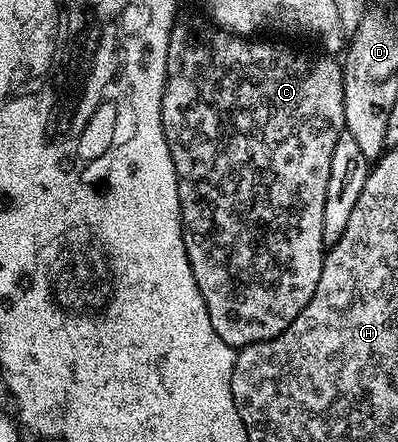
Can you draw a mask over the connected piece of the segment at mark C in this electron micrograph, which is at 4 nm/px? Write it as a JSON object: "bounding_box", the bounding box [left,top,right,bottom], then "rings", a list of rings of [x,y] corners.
{"bounding_box":[161,22,346,350],"rings":[[[182,22],[175,23],[170,41],[168,42],[168,62],[166,63],[166,85],[164,86],[164,98],[161,102],[161,128],[164,130],[166,145],[172,158],[172,166],[176,166],[176,182],[178,183],[178,193],[180,194],[180,214],[182,215],[182,237],[184,246],[188,254],[188,262],[192,266],[192,274],[196,278],[196,286],[206,303],[208,318],[212,322],[212,330],[224,338],[234,349],[241,350],[247,348],[249,344],[259,344],[265,340],[275,340],[288,326],[292,326],[294,319],[308,306],[312,294],[316,294],[316,282],[320,282],[320,270],[324,259],[324,198],[328,198],[328,174],[332,170],[332,150],[336,150],[336,142],[346,127],[344,122],[344,86],[342,85],[342,64],[333,55],[321,54],[322,56],[309,56],[306,52],[297,52],[294,48],[289,48],[286,44],[273,44],[266,38],[247,38],[236,36],[232,32],[223,32],[217,26],[210,28],[189,28]]]}

